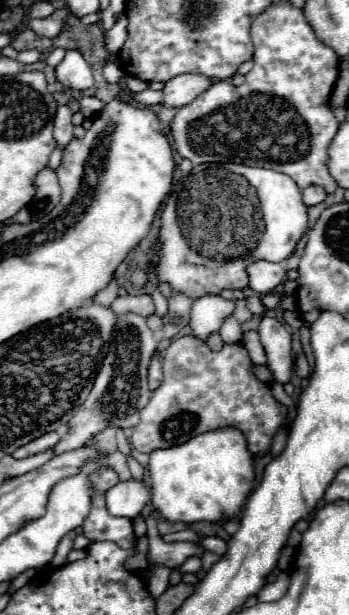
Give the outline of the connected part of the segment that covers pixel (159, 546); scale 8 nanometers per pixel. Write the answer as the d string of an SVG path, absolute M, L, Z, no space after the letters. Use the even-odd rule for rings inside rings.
M153 516L145 518L147 525L147 536L149 539L149 554L147 560L151 566L167 566L167 568L177 568L181 566L189 556L201 556L203 548L195 546L191 542L165 542L159 530L157 530L157 520Z

